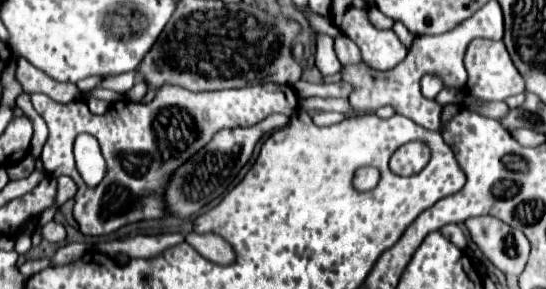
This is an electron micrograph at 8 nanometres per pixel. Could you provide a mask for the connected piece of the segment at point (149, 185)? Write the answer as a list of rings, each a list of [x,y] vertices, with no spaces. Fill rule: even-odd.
[[[271,82],[215,92],[191,92],[181,86],[165,84],[157,90],[149,104],[135,104],[127,100],[113,102],[101,116],[93,114],[85,100],[61,104],[49,96],[31,94],[31,102],[49,128],[49,138],[41,154],[43,168],[47,164],[47,174],[71,176],[79,186],[73,216],[81,232],[87,236],[111,234],[125,224],[165,216],[163,188],[169,180],[169,174],[199,148],[203,148],[221,128],[253,126],[275,112],[291,116],[299,106],[293,86],[279,86]],[[81,132],[97,138],[101,154],[107,162],[107,174],[95,188],[89,188],[75,168],[73,142]]]

